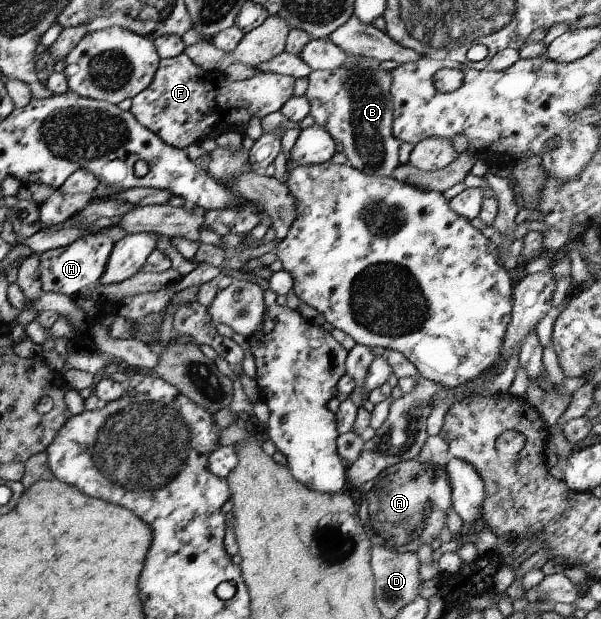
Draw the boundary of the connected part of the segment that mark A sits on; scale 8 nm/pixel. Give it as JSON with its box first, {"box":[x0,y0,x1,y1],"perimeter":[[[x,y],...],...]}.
{"box":[359,459,450,552],"perimeter":[[[418,459],[400,461],[389,466],[374,480],[364,483],[360,495],[359,519],[364,524],[372,546],[383,546],[396,552],[417,552],[419,545],[431,543],[446,527],[446,516],[450,505],[450,488],[447,472],[444,467],[432,463],[421,463]]]}

